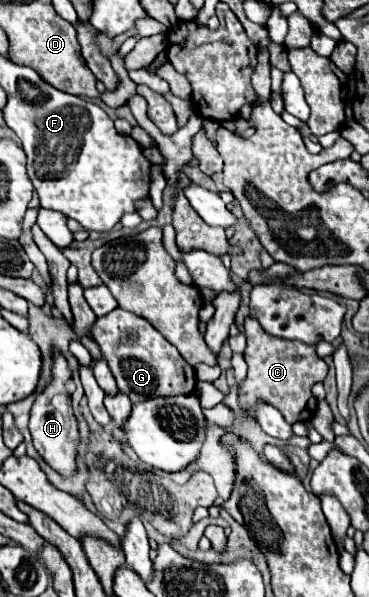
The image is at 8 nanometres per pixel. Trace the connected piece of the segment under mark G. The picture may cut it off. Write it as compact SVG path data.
M116 308L110 314L96 318L90 336L100 346L120 392L128 394L134 404L154 396L178 396L194 392L194 368L184 358L180 358L176 346L172 346L160 332L156 332L148 320Z

